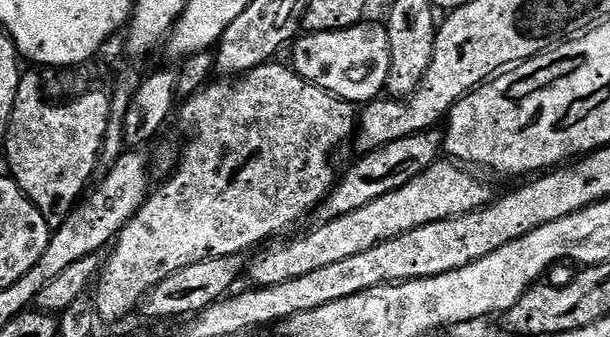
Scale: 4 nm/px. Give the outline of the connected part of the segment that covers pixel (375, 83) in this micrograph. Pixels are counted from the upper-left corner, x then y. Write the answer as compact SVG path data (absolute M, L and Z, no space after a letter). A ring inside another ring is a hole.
M385 24L353 25L344 31L331 33L306 33L293 42L292 68L308 83L318 85L341 101L369 103L386 88L390 48Z

